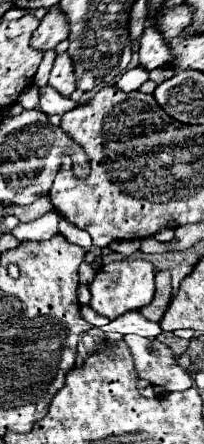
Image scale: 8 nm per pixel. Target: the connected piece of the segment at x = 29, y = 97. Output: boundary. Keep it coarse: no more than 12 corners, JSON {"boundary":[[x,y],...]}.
{"boundary":[[30,85],[18,103],[25,109],[38,107],[39,90]]}

